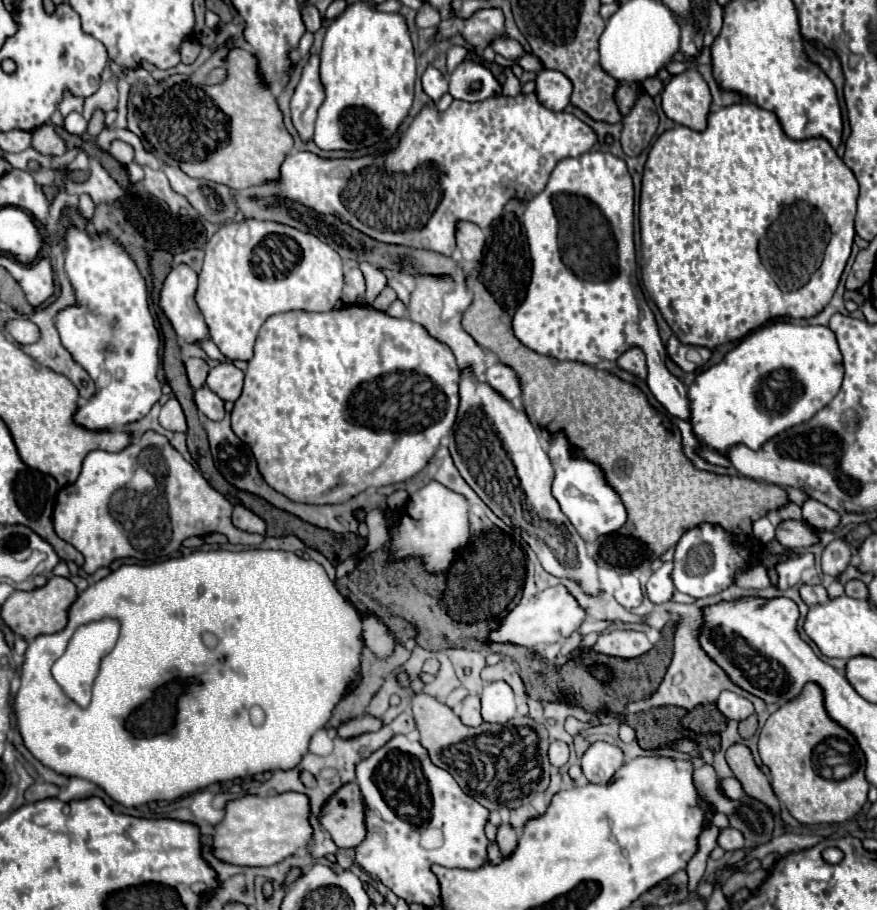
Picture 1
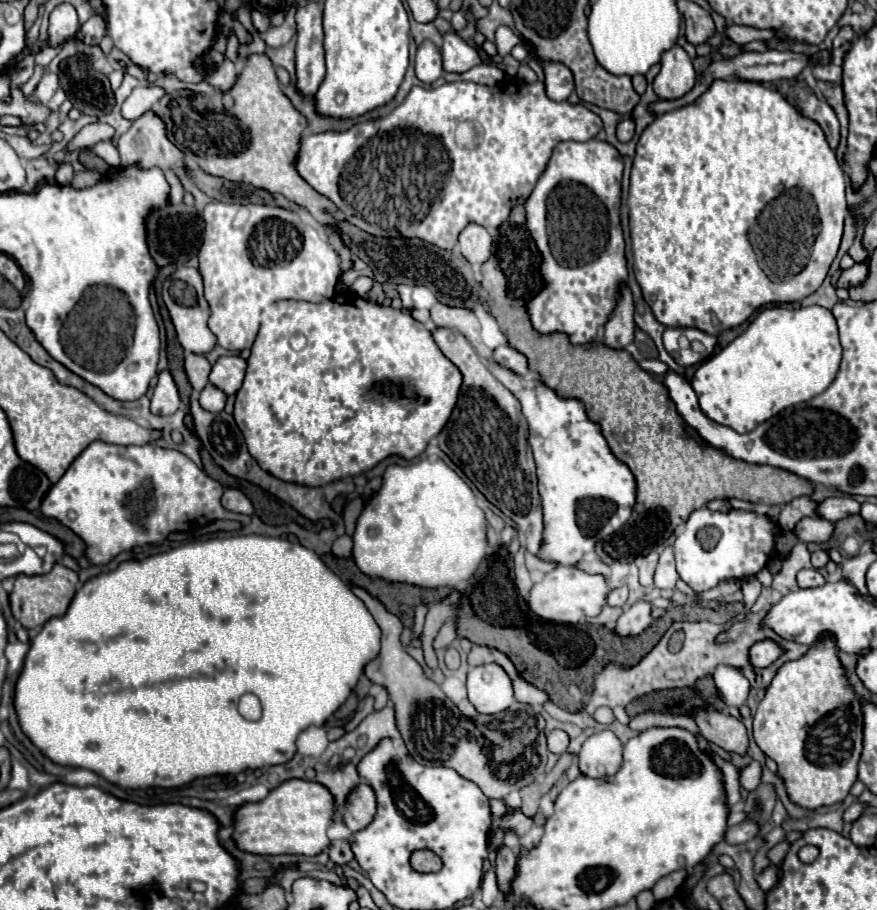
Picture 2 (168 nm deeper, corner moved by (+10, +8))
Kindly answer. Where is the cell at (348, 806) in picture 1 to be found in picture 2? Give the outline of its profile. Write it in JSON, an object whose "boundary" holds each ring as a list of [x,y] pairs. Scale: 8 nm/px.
{"boundary":[[[360,782],[346,798],[346,812],[344,812],[344,824],[350,830],[362,830],[370,824],[374,818],[374,792],[366,782]]]}

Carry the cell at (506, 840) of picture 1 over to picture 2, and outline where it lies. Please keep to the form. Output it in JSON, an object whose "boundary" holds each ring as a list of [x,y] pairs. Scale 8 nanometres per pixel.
{"boundary":[[[506,844],[498,846],[494,870],[496,870],[496,876],[498,876],[500,892],[508,892],[510,890],[510,882],[516,876],[516,856],[514,856],[512,848],[508,848]]]}

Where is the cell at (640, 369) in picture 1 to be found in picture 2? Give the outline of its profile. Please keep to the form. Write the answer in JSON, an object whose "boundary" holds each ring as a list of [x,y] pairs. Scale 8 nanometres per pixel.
{"boundary":[[[624,286],[620,290],[620,302],[618,302],[612,318],[604,326],[604,330],[606,330],[604,344],[608,348],[624,350],[630,342],[634,342],[634,332],[636,332],[634,304],[632,304],[632,294],[630,294],[628,286]]]}

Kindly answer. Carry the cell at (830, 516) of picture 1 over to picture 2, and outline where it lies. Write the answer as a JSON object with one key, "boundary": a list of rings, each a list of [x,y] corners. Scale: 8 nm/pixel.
{"boundary":[[[832,496],[832,498],[822,500],[818,504],[816,512],[818,512],[820,518],[824,518],[828,522],[838,522],[838,520],[842,520],[846,516],[858,514],[860,512],[860,504],[854,498],[844,498],[844,496],[836,498],[836,496]]]}

